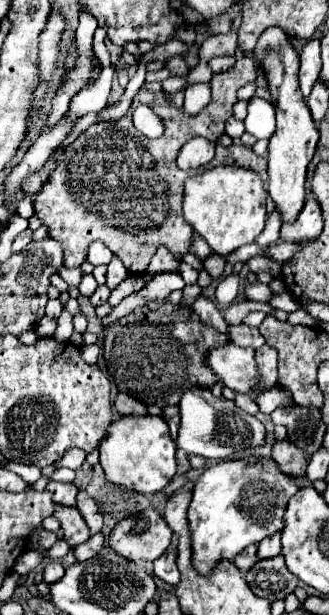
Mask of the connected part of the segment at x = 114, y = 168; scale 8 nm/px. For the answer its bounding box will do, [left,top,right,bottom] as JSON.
[34,57,258,275]

